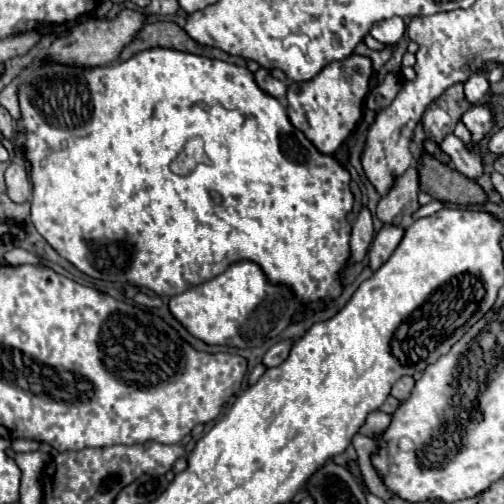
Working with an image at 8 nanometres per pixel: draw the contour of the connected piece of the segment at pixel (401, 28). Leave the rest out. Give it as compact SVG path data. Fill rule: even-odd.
M390 17L390 19L378 21L370 29L370 35L374 39L378 39L380 43L384 43L384 45L398 43L404 33L406 33L406 25L404 25L404 21L400 17Z

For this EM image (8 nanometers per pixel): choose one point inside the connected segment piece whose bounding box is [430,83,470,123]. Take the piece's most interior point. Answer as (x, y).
(453, 101)

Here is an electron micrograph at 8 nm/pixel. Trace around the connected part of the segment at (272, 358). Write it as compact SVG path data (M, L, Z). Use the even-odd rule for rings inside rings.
M280 341L280 343L272 345L272 347L266 351L266 355L264 355L264 359L262 359L262 365L264 365L266 369L278 367L278 365L288 357L290 347L292 347L292 341Z

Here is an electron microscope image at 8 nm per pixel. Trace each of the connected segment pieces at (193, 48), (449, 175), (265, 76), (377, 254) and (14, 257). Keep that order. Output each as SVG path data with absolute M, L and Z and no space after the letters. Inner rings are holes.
M156 21L156 23L144 25L138 31L138 35L122 49L118 61L126 61L132 55L136 55L144 49L152 49L152 47L168 47L168 49L178 49L178 51L202 55L202 57L222 59L222 61L228 61L228 63L234 63L234 65L246 65L246 61L242 57L232 57L232 55L228 55L220 49L204 47L204 45L196 43L194 39L190 39L186 35L186 31L180 29L176 23L166 23L166 21Z
M430 153L420 155L418 173L420 173L420 189L438 201L456 205L476 205L486 201L486 195L476 185L476 181L436 161Z
M258 69L258 71L254 73L254 79L256 79L258 87L260 87L264 93L268 93L268 95L272 95L272 97L276 97L276 99L286 95L286 83L278 81L276 77L272 77L270 71Z
M384 225L380 229L380 233L376 235L376 239L372 241L370 251L368 251L368 261L370 261L370 269L372 271L376 271L392 255L392 251L400 243L402 235L404 235L404 229L402 227Z
M12 249L10 253L4 255L4 259L10 263L10 265L22 265L22 263L30 263L30 265L44 265L34 253L30 251L24 251L24 249Z

